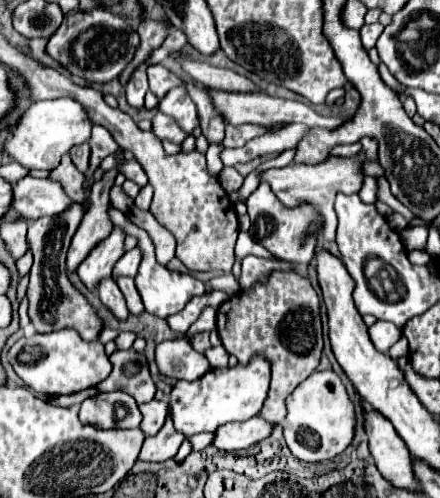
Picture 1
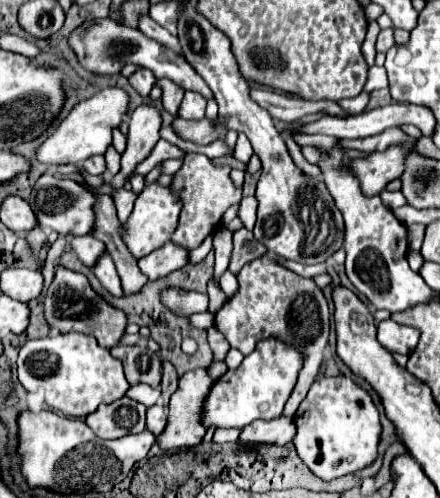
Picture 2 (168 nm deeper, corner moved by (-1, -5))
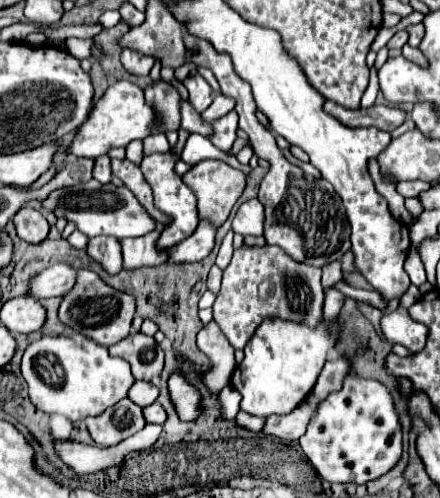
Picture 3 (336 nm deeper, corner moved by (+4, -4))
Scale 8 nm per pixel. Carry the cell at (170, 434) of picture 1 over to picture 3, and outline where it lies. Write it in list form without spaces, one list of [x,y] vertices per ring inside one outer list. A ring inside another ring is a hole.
[[[214,321],[204,325],[198,333],[198,349],[210,359],[210,369],[204,371],[200,379],[208,387],[210,395],[214,395],[222,391],[224,385],[228,385],[230,381],[230,375],[236,367],[234,349],[230,347],[228,339],[222,335],[220,327]]]

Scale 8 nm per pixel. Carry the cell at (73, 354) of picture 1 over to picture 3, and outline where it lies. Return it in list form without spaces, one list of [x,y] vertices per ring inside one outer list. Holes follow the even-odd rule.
[[[42,337],[38,341],[32,341],[24,355],[22,355],[22,377],[28,385],[28,397],[34,403],[36,409],[44,413],[60,413],[68,417],[70,421],[82,421],[90,415],[100,415],[106,407],[118,403],[122,397],[126,397],[128,389],[134,383],[134,377],[130,373],[130,367],[124,359],[120,357],[110,357],[108,349],[94,343],[92,339],[86,337]]]

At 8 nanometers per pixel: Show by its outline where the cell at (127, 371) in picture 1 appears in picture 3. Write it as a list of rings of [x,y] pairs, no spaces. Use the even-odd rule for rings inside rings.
[[[136,333],[136,335],[126,337],[120,343],[112,345],[108,351],[130,363],[134,379],[152,381],[154,377],[158,377],[162,373],[164,351],[148,335]]]

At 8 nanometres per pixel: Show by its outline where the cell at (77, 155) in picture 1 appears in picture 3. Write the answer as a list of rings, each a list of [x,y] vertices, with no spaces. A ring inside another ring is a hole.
[[[104,155],[104,157],[98,157],[94,159],[94,169],[92,169],[92,177],[98,179],[100,183],[108,183],[110,181],[110,157]]]

